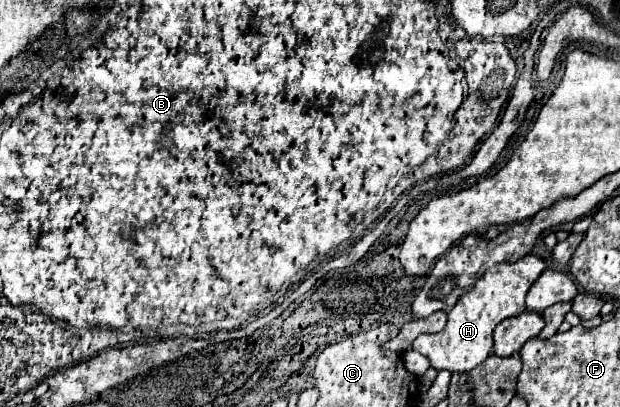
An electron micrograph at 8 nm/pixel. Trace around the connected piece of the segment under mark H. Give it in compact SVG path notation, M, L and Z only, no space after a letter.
M532 253L524 255L516 263L500 263L490 267L482 279L476 281L470 293L464 293L458 303L448 313L448 325L440 333L432 335L420 335L412 349L426 355L430 359L430 365L434 369L448 369L452 373L456 371L470 371L476 365L480 365L492 351L492 331L494 327L504 321L506 317L514 317L526 311L526 293L532 287L532 283L540 277L540 273L546 269L544 261Z

